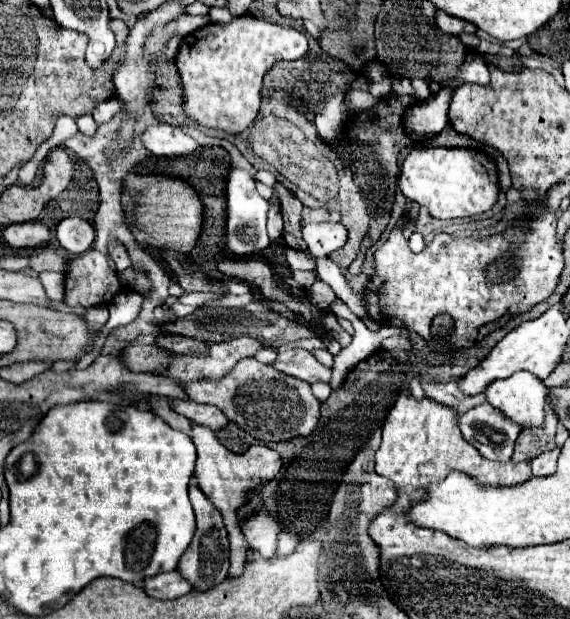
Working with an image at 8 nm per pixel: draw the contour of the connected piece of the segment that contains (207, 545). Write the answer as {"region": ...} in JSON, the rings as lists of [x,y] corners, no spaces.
{"region":[[[191,480],[191,484],[189,484],[189,498],[191,498],[191,504],[195,510],[197,530],[195,530],[195,536],[193,536],[189,548],[181,556],[177,570],[183,574],[183,578],[189,578],[189,582],[193,582],[193,590],[205,592],[205,590],[213,588],[215,584],[219,584],[227,578],[227,572],[229,572],[229,540],[227,540],[227,530],[223,526],[223,518],[221,518],[219,510],[215,510],[211,506],[207,496],[197,488],[195,480]]]}

